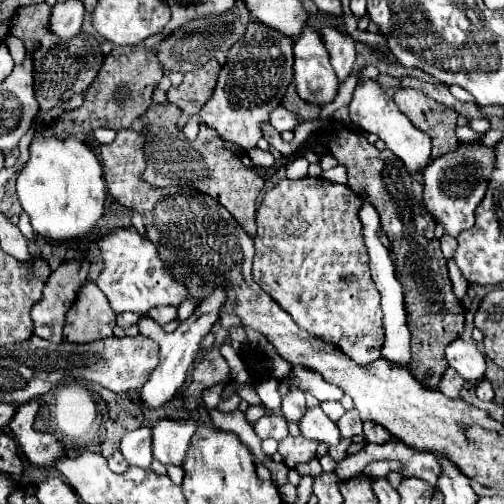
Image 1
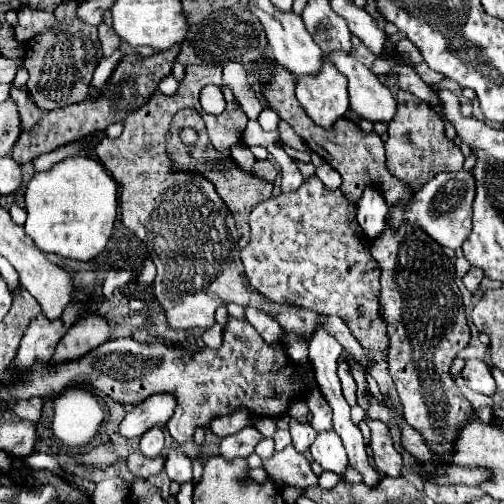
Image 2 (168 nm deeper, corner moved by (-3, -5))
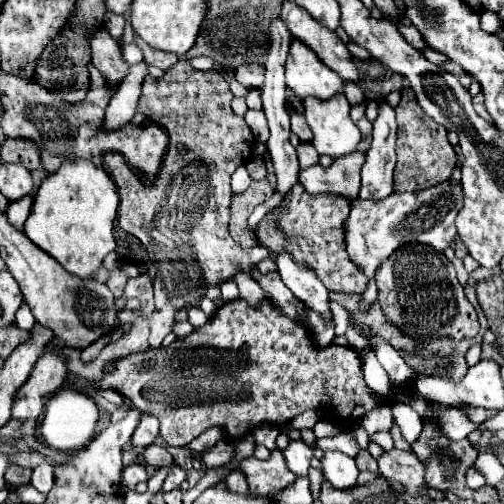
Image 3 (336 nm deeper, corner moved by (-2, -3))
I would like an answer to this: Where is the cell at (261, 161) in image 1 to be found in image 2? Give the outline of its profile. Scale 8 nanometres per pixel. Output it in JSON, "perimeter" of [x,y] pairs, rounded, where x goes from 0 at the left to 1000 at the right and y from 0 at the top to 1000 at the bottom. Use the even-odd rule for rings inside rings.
{"perimeter":[[[510,319],[510,323],[502,327],[502,347],[518,351],[518,355],[526,355],[526,359],[546,359],[550,335],[546,335],[546,327],[542,327],[538,319]]]}

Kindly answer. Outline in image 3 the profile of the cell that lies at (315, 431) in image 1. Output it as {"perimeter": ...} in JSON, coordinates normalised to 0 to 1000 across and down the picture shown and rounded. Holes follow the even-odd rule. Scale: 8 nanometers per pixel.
{"perimeter":[[[651,895],[639,911],[643,923],[643,942],[647,950],[675,970],[698,970],[706,962],[710,946],[710,927],[698,907],[675,899],[675,895]]]}

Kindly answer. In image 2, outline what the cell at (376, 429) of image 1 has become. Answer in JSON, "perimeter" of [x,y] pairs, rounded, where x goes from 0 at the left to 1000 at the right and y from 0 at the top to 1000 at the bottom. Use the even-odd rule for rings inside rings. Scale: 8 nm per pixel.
{"perimeter":[[[728,831],[732,847],[736,847],[736,891],[740,891],[740,911],[744,911],[744,927],[756,942],[768,946],[792,946],[796,931],[800,931],[800,911],[796,899],[784,891],[772,847],[756,835],[736,835]]]}

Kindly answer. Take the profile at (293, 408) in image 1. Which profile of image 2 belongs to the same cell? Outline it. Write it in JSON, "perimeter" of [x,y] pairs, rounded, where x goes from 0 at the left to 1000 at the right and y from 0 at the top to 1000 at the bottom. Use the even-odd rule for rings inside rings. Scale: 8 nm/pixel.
{"perimeter":[[[577,831],[573,839],[573,855],[577,855],[577,867],[581,867],[581,887],[597,899],[613,895],[617,879],[625,875],[625,851],[617,847],[613,835],[593,835],[593,831]]]}

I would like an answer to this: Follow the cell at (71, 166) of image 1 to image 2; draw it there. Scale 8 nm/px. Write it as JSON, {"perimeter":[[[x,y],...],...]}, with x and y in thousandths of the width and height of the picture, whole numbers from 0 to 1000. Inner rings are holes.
{"perimeter":[[[133,312],[97,339],[69,343],[58,355],[50,375],[50,419],[50,462],[81,498],[149,518],[177,518],[208,494],[220,470],[232,427],[232,363],[183,312]]]}

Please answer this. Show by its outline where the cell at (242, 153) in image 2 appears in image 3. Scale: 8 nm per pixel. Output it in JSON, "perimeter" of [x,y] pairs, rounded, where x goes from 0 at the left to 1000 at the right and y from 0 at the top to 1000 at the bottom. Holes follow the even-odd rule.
{"perimeter":[[[476,327],[460,347],[464,347],[464,351],[460,351],[460,379],[464,379],[464,383],[484,383],[484,375],[500,363],[488,331]]]}

